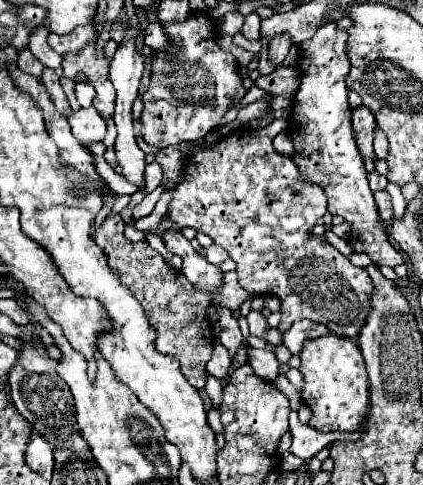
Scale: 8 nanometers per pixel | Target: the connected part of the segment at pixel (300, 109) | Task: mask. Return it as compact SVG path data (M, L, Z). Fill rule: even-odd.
M327 21L319 27L313 39L299 43L301 57L301 85L293 99L293 111L289 115L289 137L295 145L293 161L297 163L301 177L317 183L327 199L327 211L341 215L351 223L349 245L355 253L365 253L375 265L397 267L403 263L403 255L389 243L387 225L379 217L373 191L367 183L367 171L351 131L351 107L347 101L347 31L339 29L335 21Z

